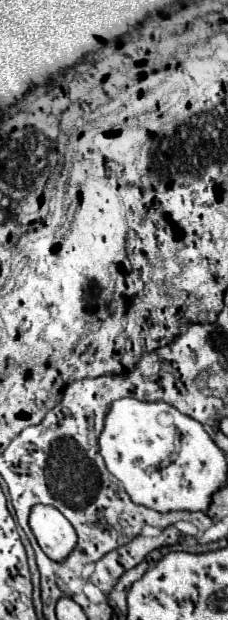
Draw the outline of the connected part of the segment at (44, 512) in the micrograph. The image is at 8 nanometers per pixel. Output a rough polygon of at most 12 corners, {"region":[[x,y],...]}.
{"region":[[34,506],[30,528],[44,554],[62,562],[78,540],[52,506]]}

